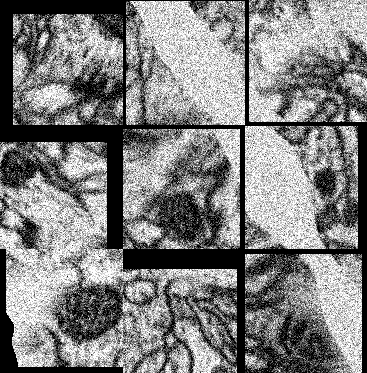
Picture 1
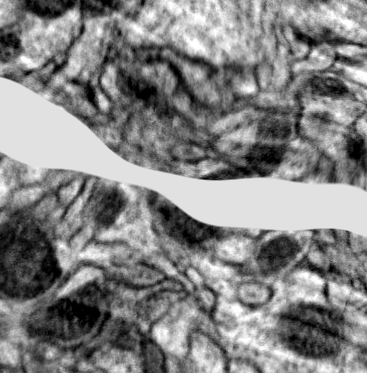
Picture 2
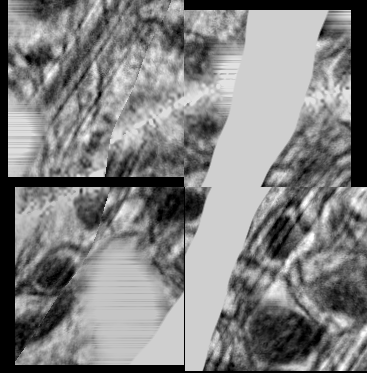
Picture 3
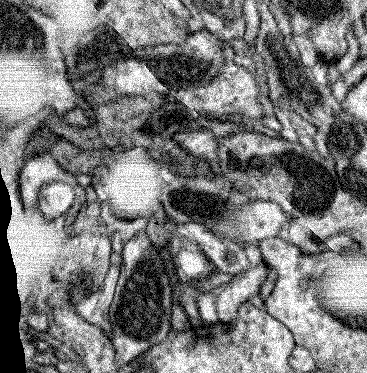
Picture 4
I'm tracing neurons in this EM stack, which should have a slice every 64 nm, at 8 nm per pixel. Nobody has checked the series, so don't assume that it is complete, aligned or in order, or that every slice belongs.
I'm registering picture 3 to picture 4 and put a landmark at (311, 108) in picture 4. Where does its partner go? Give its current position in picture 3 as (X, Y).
(58, 105)

